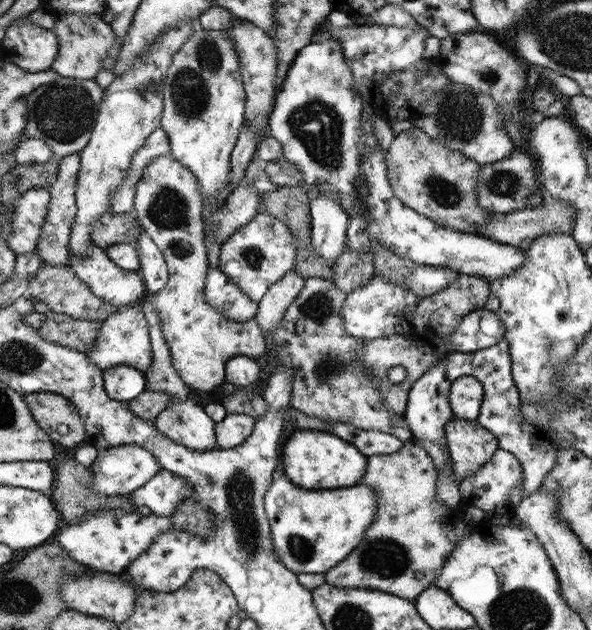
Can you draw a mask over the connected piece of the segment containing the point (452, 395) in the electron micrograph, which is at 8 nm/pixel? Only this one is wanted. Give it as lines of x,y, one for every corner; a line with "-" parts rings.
462,376
454,380
449,388
450,420
479,419
485,395
483,384
475,376

